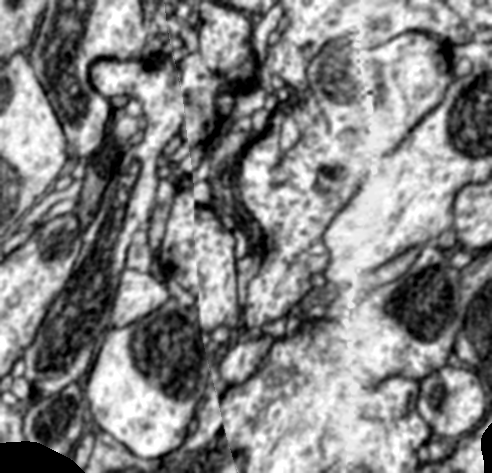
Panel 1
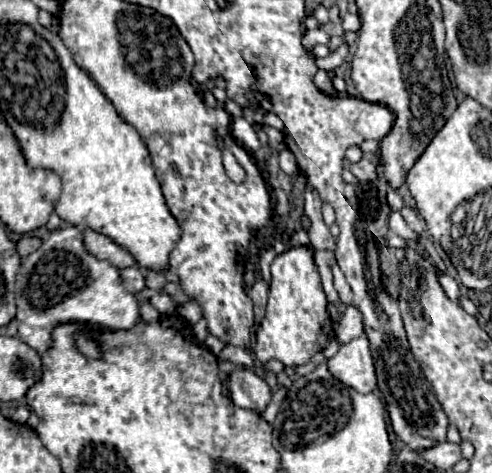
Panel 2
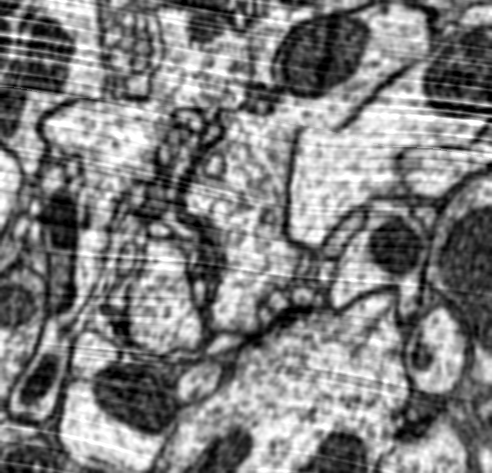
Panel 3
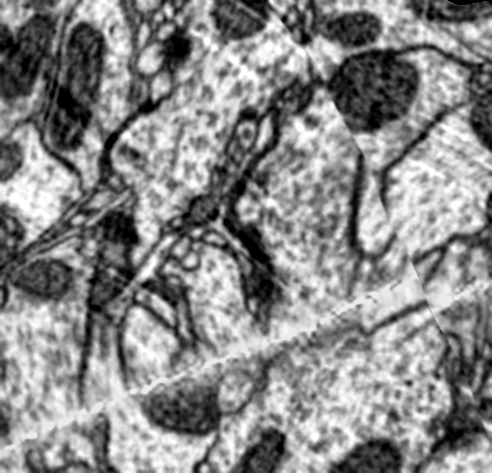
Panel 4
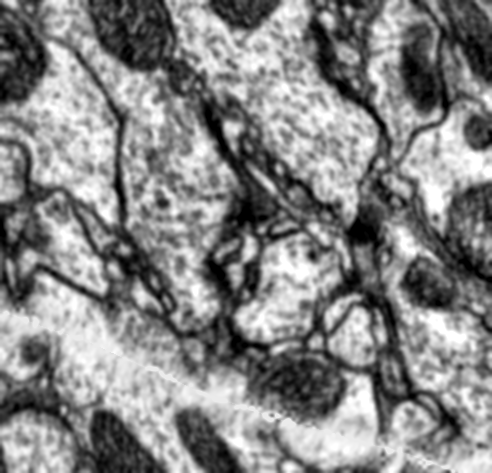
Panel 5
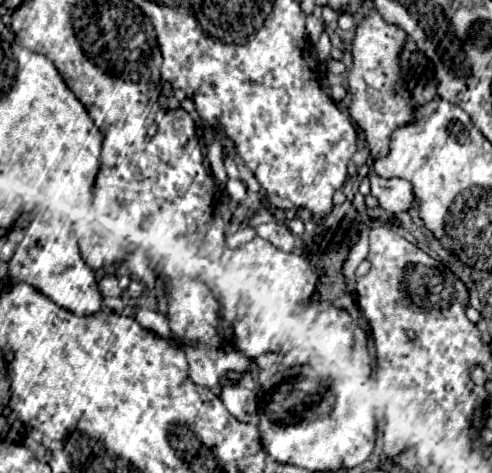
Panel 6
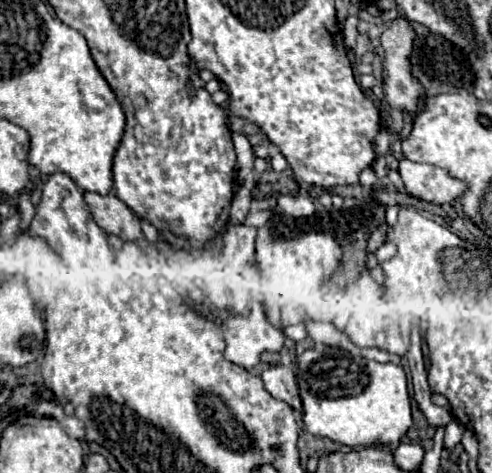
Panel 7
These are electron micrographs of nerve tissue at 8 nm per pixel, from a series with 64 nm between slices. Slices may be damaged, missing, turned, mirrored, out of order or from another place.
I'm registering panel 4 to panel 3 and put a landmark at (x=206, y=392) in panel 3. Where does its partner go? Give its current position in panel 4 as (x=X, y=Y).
(x=244, y=400)

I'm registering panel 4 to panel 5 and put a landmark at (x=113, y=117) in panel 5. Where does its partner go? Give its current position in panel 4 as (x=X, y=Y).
(x=395, y=168)

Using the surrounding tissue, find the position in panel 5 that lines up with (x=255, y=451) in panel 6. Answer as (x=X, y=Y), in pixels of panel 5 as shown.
(x=272, y=448)

